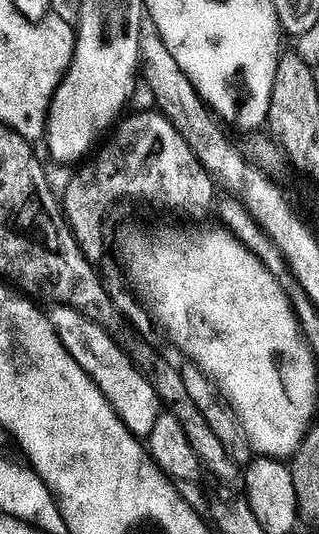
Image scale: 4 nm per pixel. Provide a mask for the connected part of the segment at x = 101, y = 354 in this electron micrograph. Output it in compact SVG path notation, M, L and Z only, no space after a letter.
M57 305L52 308L51 318L53 328L57 330L61 344L75 357L75 361L93 379L93 384L100 389L103 397L115 409L115 413L127 425L127 429L136 439L148 440L149 434L155 429L157 419L163 414L162 404L159 402L156 388L148 378L138 369L129 358L126 348L118 340L105 331L92 318L86 317L80 310L71 306Z

